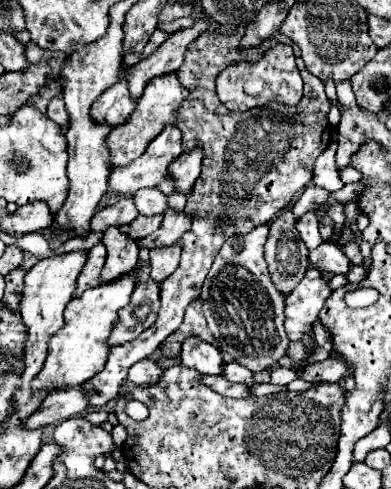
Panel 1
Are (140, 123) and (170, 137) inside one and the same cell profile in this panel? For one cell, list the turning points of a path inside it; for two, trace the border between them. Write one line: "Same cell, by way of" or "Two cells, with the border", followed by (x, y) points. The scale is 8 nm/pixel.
Two cells, with the border (110, 169), (130, 164), (133, 160), (143, 155), (147, 146), (163, 131), (166, 125), (176, 125)

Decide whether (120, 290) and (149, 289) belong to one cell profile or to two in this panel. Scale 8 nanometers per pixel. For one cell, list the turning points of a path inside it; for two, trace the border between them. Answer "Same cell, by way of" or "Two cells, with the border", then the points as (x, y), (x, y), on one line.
Two cells, with the border (110, 348), (107, 338), (111, 335), (115, 320), (119, 319), (119, 310), (127, 307), (131, 294), (134, 292), (134, 273)

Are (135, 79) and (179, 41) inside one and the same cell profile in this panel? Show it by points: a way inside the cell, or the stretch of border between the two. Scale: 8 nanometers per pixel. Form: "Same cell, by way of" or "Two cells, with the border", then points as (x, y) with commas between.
Same cell, by way of (157, 56)

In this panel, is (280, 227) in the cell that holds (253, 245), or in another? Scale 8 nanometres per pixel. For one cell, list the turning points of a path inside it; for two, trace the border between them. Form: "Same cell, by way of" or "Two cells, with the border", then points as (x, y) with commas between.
Two cells, with the border (268, 238), (264, 247), (264, 255), (268, 271), (271, 275), (271, 282), (285, 297)

